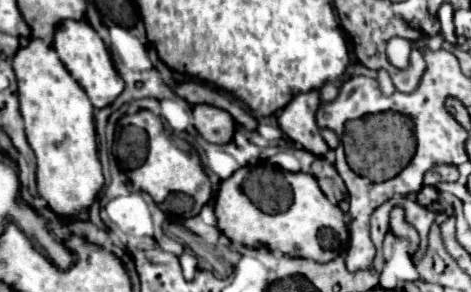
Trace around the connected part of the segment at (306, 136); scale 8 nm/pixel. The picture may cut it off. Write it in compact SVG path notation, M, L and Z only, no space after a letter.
M316 90L298 94L278 116L278 126L296 144L304 146L308 152L322 156L328 144L320 136L316 126L316 110L320 106L320 94Z

